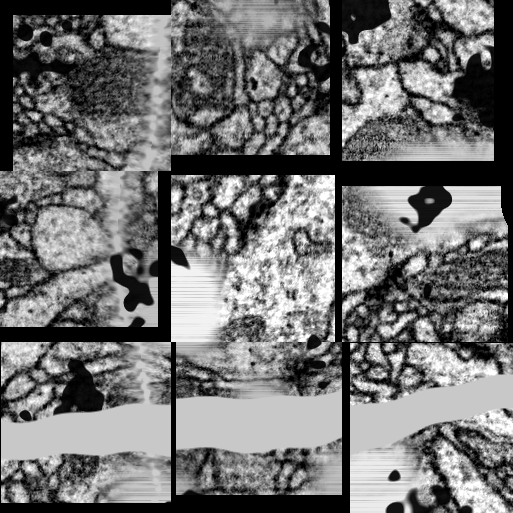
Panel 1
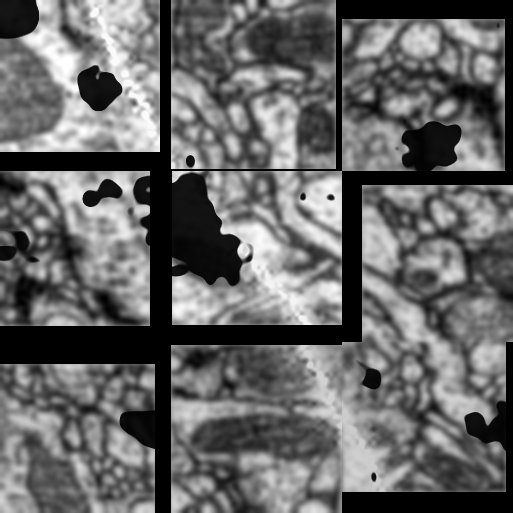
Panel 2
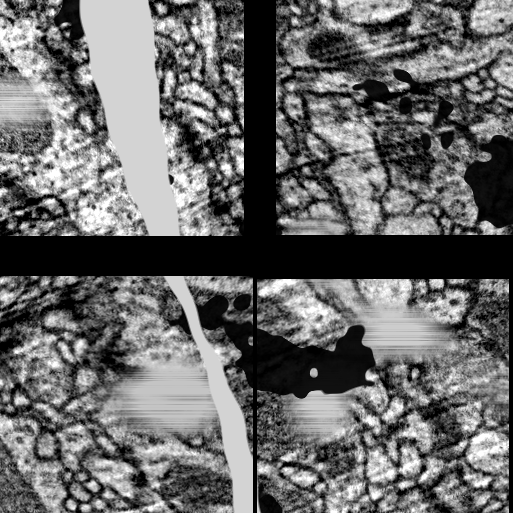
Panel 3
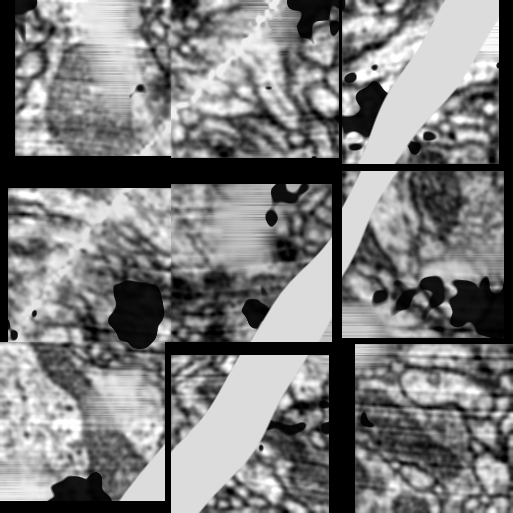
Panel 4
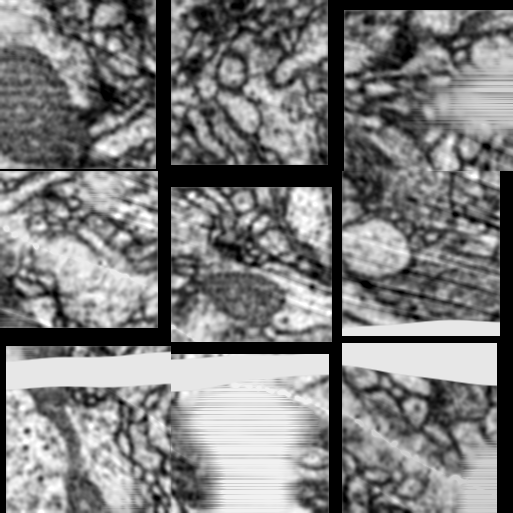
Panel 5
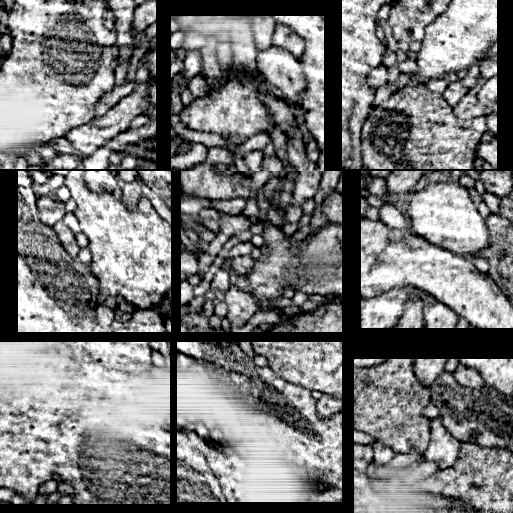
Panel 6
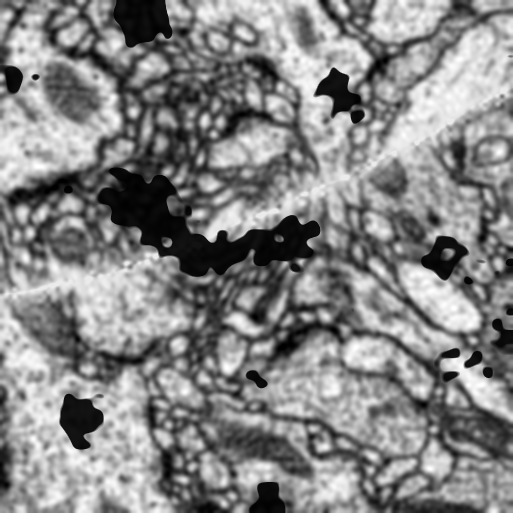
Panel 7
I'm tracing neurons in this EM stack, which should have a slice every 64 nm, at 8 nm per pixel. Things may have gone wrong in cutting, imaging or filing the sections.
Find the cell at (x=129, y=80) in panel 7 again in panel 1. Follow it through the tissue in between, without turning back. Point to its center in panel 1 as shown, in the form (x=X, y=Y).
(x=263, y=79)

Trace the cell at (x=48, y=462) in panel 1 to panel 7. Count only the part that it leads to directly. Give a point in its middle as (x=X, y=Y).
(x=437, y=463)

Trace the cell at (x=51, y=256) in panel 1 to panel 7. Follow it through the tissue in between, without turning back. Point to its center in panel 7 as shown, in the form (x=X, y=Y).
(x=441, y=301)

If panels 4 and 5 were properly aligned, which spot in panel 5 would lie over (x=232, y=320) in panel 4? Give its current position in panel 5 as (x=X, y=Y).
(x=179, y=306)

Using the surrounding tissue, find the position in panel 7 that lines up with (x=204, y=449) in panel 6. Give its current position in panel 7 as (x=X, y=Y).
(x=185, y=509)

